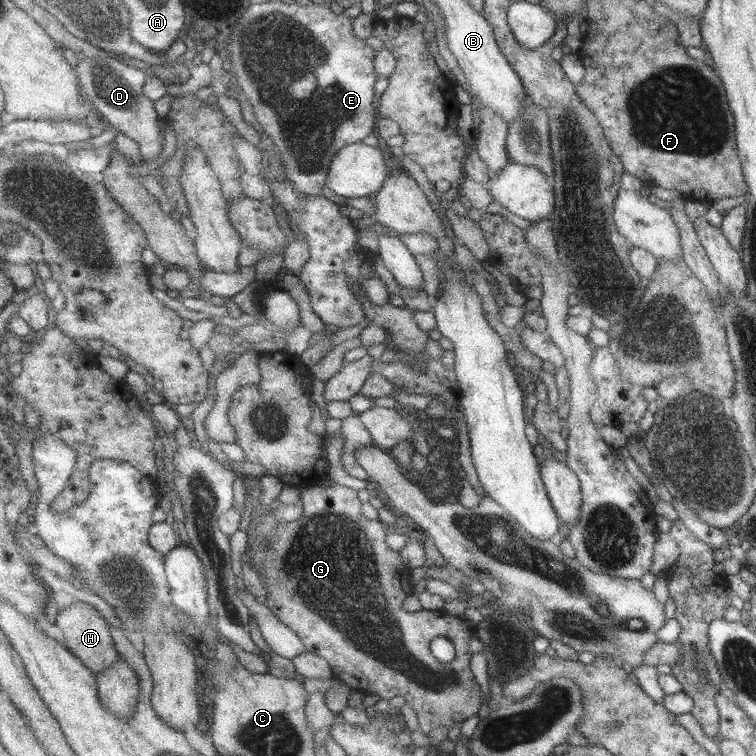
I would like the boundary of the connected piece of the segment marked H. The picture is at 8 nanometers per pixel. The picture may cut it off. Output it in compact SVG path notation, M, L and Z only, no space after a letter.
M75 601L67 610L56 617L56 625L66 639L66 646L75 656L78 656L97 676L108 670L120 659L120 652L115 646L111 626L99 614L99 609L83 601Z

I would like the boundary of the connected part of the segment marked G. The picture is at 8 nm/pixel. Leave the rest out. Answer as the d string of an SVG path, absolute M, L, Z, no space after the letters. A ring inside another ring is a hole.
M319 483L309 484L303 488L301 493L301 501L303 502L302 515L291 522L280 523L275 519L274 510L269 508L269 505L259 505L259 500L252 508L251 520L247 529L247 546L248 554L252 556L252 564L264 576L264 582L268 586L268 601L266 605L275 612L275 614L287 624L296 634L299 634L301 640L305 643L307 652L318 654L329 661L331 668L336 677L347 683L351 688L360 691L363 694L376 694L379 700L391 700L395 696L402 696L406 704L412 707L417 714L417 721L420 724L420 729L426 734L431 734L435 728L450 729L461 722L467 720L471 716L475 716L479 712L479 708L483 706L483 694L481 694L481 686L473 676L473 667L471 659L474 654L469 652L469 639L473 640L473 636L478 637L477 626L469 624L463 616L455 616L447 613L444 609L425 610L407 612L403 608L403 602L407 600L407 596L414 594L413 580L411 579L411 571L408 564L404 561L402 554L390 547L386 538L388 537L391 528L389 525L377 520L372 521L365 516L362 509L359 494L354 489L331 484L329 488L321 488ZM438 636L449 638L456 646L457 656L453 662L441 662L431 650L431 643Z

